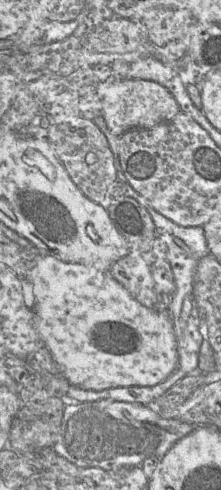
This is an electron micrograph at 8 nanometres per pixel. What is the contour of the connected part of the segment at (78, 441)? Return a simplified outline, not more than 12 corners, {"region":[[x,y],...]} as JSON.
{"region":[[143,404],[64,406],[53,450],[112,471],[162,458],[196,426]]}

